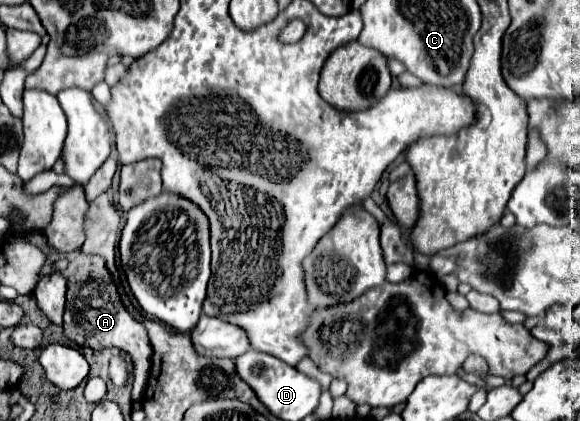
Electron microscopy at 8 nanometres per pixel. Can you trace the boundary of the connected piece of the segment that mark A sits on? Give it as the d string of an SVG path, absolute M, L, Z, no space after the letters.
M73 251L73 253L67 253L65 257L69 259L69 267L63 271L63 277L67 279L67 307L65 307L65 317L63 317L65 337L81 347L91 347L91 349L117 347L125 351L133 361L131 399L139 401L147 385L151 353L153 353L145 327L125 311L119 299L117 287L101 257L85 255L83 251Z

